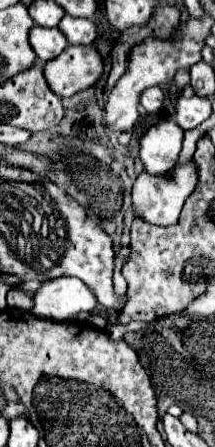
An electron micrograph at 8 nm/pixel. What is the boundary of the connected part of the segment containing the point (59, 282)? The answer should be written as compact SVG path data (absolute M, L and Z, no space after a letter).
M74 277L46 279L34 293L34 307L30 313L42 319L64 321L76 313L88 313L98 305L94 293Z

